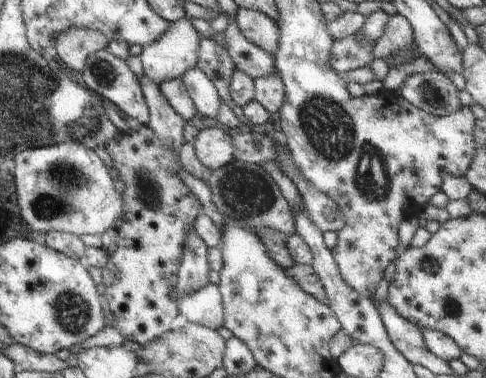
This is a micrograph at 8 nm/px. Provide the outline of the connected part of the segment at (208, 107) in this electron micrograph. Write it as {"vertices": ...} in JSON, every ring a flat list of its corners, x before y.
{"vertices":[[196,67,187,71,180,79,187,87,198,113,210,119,217,119,221,99,210,78]]}

